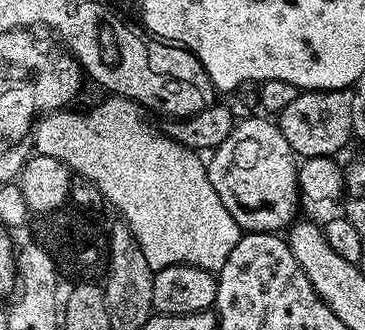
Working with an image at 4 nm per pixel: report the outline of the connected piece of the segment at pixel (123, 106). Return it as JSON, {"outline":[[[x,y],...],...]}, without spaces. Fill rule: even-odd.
{"outline":[[[110,95],[109,100],[94,106],[90,112],[62,110],[42,115],[35,125],[35,136],[41,141],[35,144],[36,155],[59,156],[69,161],[86,175],[97,180],[97,184],[112,197],[132,220],[137,244],[143,250],[149,267],[156,270],[170,268],[173,264],[190,264],[208,272],[216,273],[227,262],[227,254],[235,250],[235,242],[243,235],[227,208],[219,200],[219,194],[208,181],[206,161],[192,148],[184,148],[172,135],[156,132],[144,120],[142,109],[126,96]]]}

